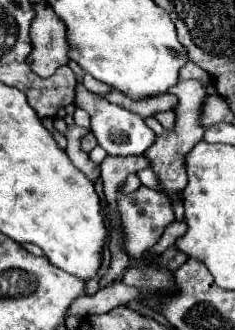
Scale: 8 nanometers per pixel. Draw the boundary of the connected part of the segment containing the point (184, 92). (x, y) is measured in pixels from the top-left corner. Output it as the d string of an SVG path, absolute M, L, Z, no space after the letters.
M180 80L176 86L170 88L170 94L178 96L178 106L174 110L176 116L178 116L176 118L176 128L158 136L154 146L146 152L146 156L152 160L152 170L158 174L158 178L164 186L164 192L174 202L176 220L182 220L184 218L184 208L182 208L182 202L176 200L176 194L178 194L178 190L186 188L186 154L192 150L194 144L198 144L202 140L202 134L204 134L204 128L200 126L198 120L200 120L200 108L202 108L206 90L202 88L202 84L198 80Z

